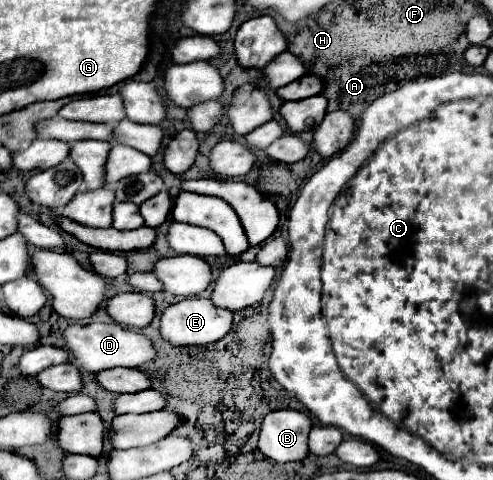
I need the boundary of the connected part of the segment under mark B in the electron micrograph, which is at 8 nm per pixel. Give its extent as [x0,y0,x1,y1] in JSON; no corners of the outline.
[258,409,314,463]

